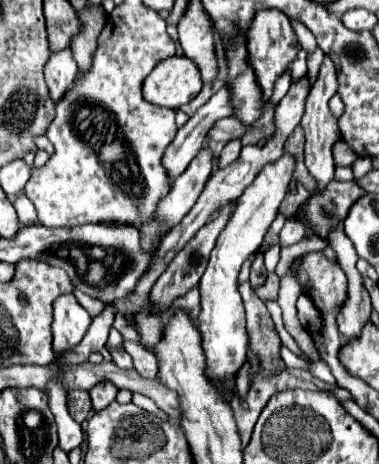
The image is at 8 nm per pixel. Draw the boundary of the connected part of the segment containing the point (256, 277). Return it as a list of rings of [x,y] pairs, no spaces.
[[[256,251],[254,261],[252,261],[252,269],[250,269],[250,287],[258,289],[260,285],[264,285],[266,277],[268,277],[268,271],[264,267],[264,251]]]

